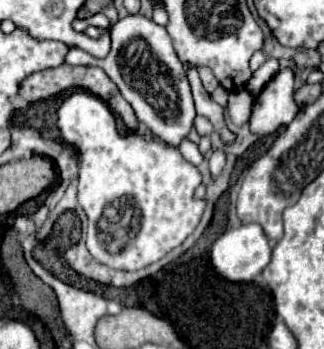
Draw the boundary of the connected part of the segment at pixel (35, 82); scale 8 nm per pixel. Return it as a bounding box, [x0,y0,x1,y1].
[18,64,138,132]

